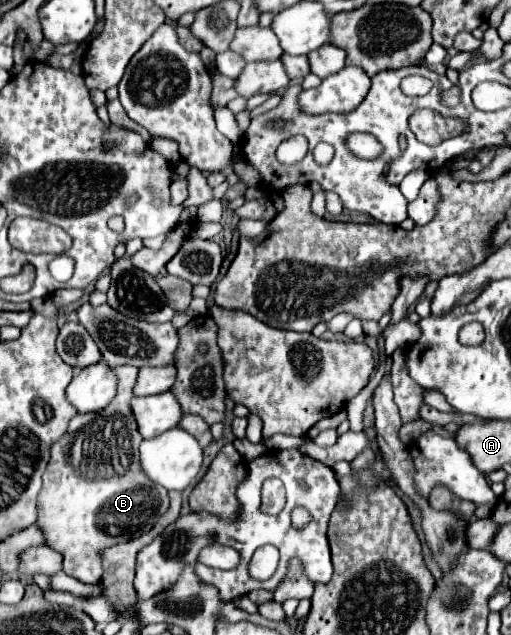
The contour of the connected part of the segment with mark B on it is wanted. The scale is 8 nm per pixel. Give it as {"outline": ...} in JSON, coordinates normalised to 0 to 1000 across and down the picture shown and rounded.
{"outline":[[[237,576],[221,580],[233,595],[229,608],[229,624],[213,633],[194,649],[170,649],[170,652],[151,652],[135,674],[131,683],[119,690],[100,706],[100,731],[88,740],[84,750],[84,772],[76,781],[76,816],[72,822],[80,825],[88,838],[92,857],[123,872],[123,898],[127,904],[170,917],[186,920],[202,910],[202,876],[198,869],[213,860],[225,860],[233,854],[268,847],[272,841],[284,841],[303,828],[303,822],[327,806],[331,800],[331,781],[327,772],[299,756],[288,753],[288,746],[276,737],[272,728],[272,699],[280,696],[280,687],[268,677],[268,661],[256,646],[256,627],[260,608],[268,602],[272,580],[260,576]]]}

